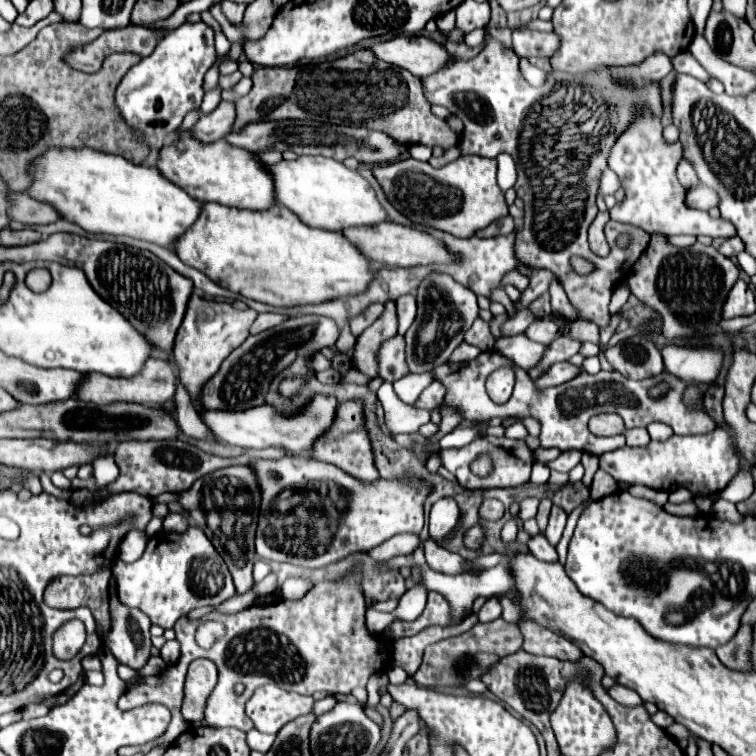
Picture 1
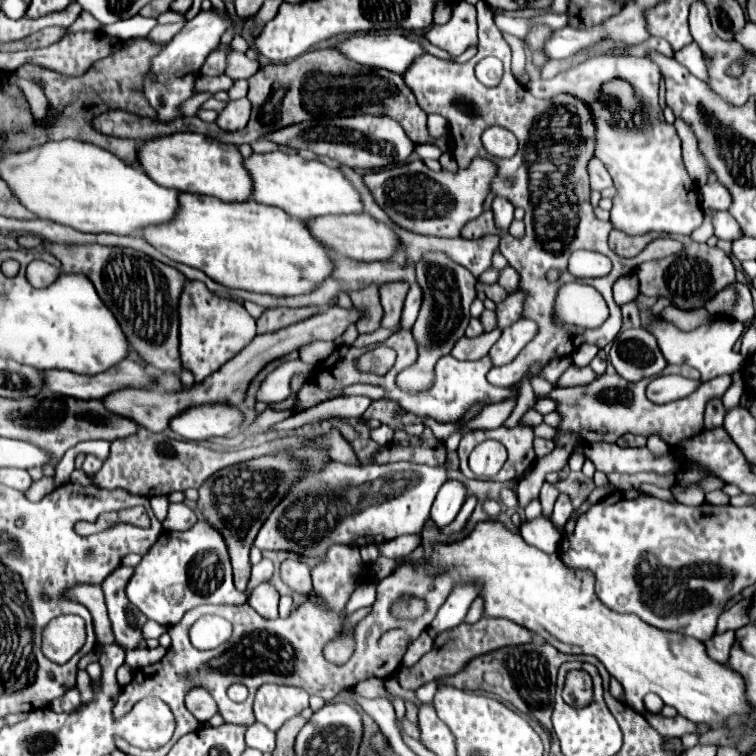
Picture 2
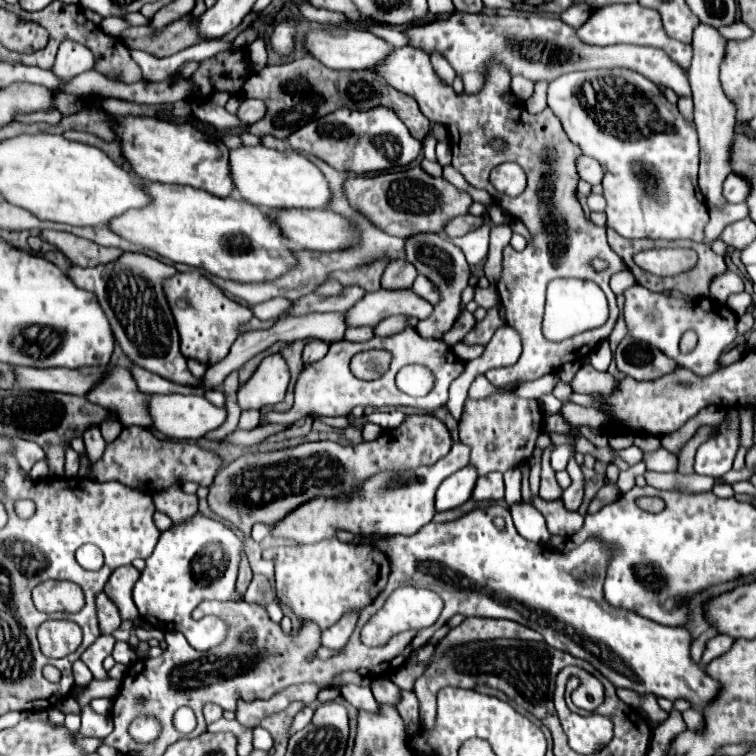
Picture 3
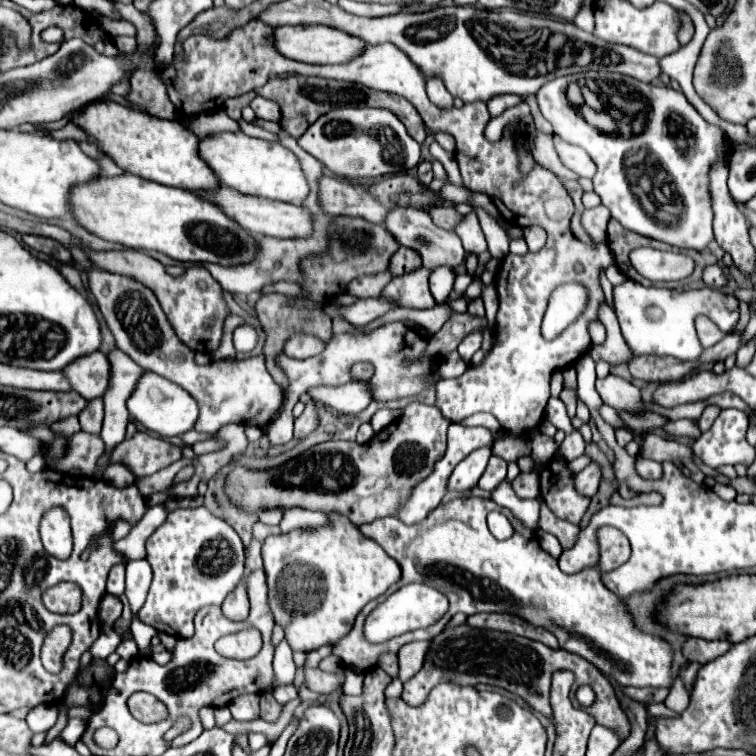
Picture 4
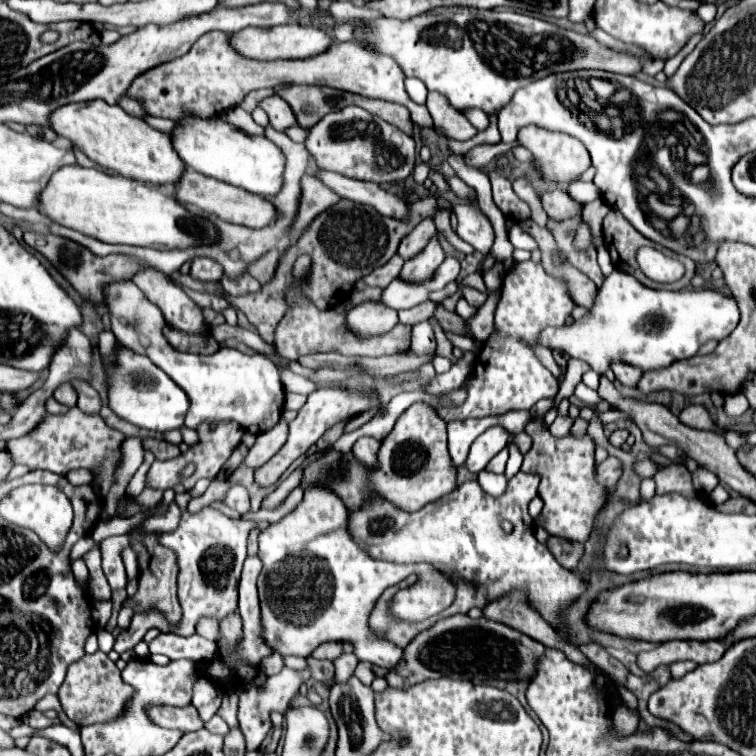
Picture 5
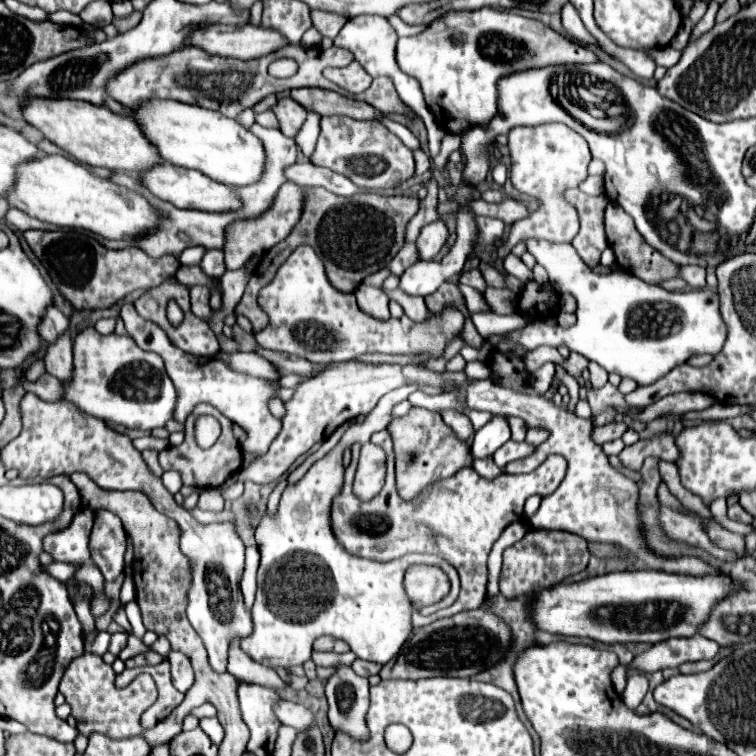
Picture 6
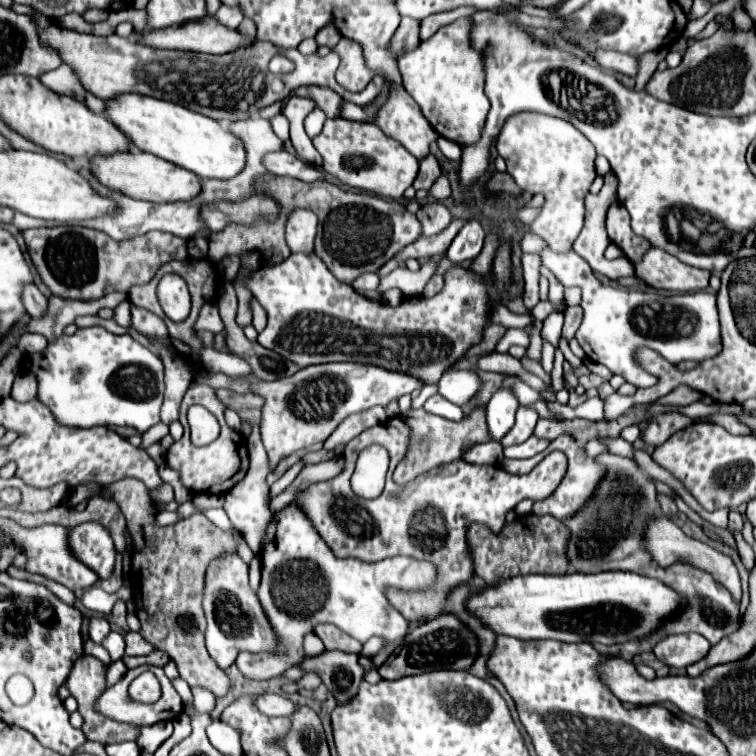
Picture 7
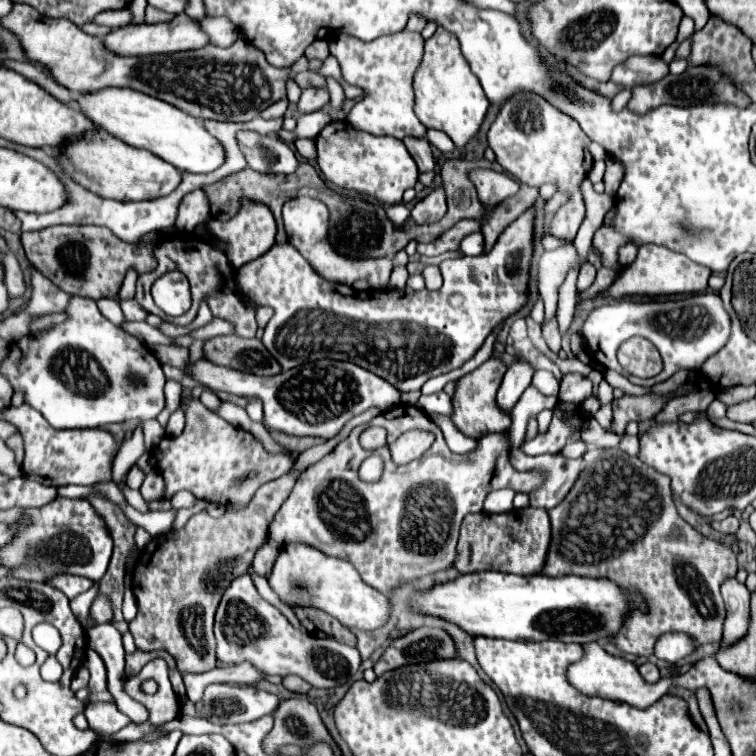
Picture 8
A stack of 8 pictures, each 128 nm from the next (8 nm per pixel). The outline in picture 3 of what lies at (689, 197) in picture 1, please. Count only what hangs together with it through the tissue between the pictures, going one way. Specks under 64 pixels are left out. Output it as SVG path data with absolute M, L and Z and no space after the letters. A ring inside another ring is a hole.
M730 172L726 182L724 182L724 196L728 202L736 204L736 202L746 202L750 194L750 180L736 174L736 172Z

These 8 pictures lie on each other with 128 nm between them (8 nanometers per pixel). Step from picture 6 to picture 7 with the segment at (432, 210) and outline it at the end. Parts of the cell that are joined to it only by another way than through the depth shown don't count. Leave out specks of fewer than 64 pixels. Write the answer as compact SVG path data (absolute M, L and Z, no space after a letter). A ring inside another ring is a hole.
M428 154L420 160L420 172L414 180L414 188L424 188L424 190L430 190L430 186L434 184L434 180L440 176L440 166L438 166L438 160Z

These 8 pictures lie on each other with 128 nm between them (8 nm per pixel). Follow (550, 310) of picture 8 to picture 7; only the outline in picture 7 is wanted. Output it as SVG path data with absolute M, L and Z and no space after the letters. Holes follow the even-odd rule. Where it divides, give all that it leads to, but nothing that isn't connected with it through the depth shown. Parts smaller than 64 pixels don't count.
M524 254L522 266L524 266L524 280L526 280L526 284L538 284L540 266L542 266L540 254ZM542 340L542 366L546 372L552 370L552 362L554 362L554 346L548 340Z

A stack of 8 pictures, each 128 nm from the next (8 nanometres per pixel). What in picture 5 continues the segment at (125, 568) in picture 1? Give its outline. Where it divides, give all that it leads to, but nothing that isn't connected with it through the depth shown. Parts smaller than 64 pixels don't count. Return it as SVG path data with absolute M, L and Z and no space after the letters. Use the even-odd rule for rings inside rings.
M204 508L202 512L190 514L184 512L180 518L180 524L174 532L166 532L160 536L160 542L168 548L172 548L178 556L178 598L182 606L182 620L172 626L164 618L164 614L150 610L148 614L134 614L132 624L128 630L122 630L116 636L114 650L118 654L134 648L150 628L160 628L162 632L174 632L180 636L194 634L196 624L200 618L214 618L222 620L228 614L234 614L238 610L238 580L242 572L242 564L246 558L246 538L248 532L254 528L254 522L246 520L232 520L222 512L210 512L214 508Z

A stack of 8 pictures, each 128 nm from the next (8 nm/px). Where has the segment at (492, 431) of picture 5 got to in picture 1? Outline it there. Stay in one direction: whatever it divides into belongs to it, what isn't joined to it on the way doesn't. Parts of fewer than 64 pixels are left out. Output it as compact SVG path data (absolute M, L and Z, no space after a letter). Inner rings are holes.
M452 496L440 498L430 510L430 538L442 544L442 538L456 526L460 518L460 508Z

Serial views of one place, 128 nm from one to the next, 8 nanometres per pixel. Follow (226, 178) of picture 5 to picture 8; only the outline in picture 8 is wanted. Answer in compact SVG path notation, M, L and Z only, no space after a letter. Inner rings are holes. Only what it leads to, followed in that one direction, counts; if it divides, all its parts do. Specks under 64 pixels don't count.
M102 88L98 92L76 96L76 102L84 116L114 138L120 138L134 148L144 148L182 172L212 172L224 162L220 142L206 132L198 118L154 96L132 88Z

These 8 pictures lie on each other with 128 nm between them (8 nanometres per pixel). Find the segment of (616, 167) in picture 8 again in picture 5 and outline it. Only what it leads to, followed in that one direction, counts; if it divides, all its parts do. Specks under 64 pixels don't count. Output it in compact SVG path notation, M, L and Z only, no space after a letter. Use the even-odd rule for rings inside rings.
M564 190L544 192L540 198L542 198L542 206L544 206L546 214L552 216L554 220L574 218L582 207L579 202L576 202L576 200L574 200L568 192L564 192ZM582 220L575 235L574 244L578 250L585 251L592 242L590 228Z

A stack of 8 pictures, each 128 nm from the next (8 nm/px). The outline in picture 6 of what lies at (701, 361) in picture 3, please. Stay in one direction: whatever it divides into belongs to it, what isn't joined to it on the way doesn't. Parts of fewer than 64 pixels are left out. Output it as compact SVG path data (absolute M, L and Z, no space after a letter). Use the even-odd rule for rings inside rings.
M528 240L526 242L528 252L538 260L540 266L546 268L550 276L550 286L558 292L570 292L578 300L578 322L572 328L554 328L556 334L552 334L552 328L546 328L544 322L530 322L524 328L512 330L506 334L506 338L496 346L498 352L510 352L512 346L522 346L526 350L534 350L542 344L550 344L558 348L560 344L566 344L572 352L578 352L586 356L592 362L598 362L608 372L620 374L622 378L632 378L638 382L638 386L648 386L668 374L674 366L684 364L694 354L710 354L716 356L726 340L726 328L720 316L720 302L718 294L712 290L690 290L690 292L666 292L658 286L646 284L644 280L628 274L628 272L610 272L610 274L598 274L592 272L592 268L582 262L578 252L572 244L552 244L548 240Z

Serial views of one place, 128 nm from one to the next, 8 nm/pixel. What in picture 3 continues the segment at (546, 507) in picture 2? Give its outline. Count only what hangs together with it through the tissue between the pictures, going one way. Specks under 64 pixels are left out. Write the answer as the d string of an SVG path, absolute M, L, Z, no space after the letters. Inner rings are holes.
M554 444L544 450L546 460L542 460L542 482L540 482L540 492L538 494L544 496L544 500L550 500L550 498L556 500L556 498L562 496L562 488L556 482L556 472L550 466L550 454L552 454L552 450L554 450Z

